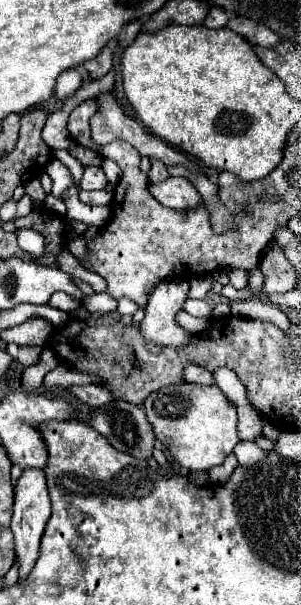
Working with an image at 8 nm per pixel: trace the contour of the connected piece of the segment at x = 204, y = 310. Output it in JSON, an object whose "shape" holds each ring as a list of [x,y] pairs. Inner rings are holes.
{"shape":[[[188,300],[184,304],[184,310],[192,316],[198,316],[198,318],[210,318],[212,316],[212,308],[204,300]]]}

